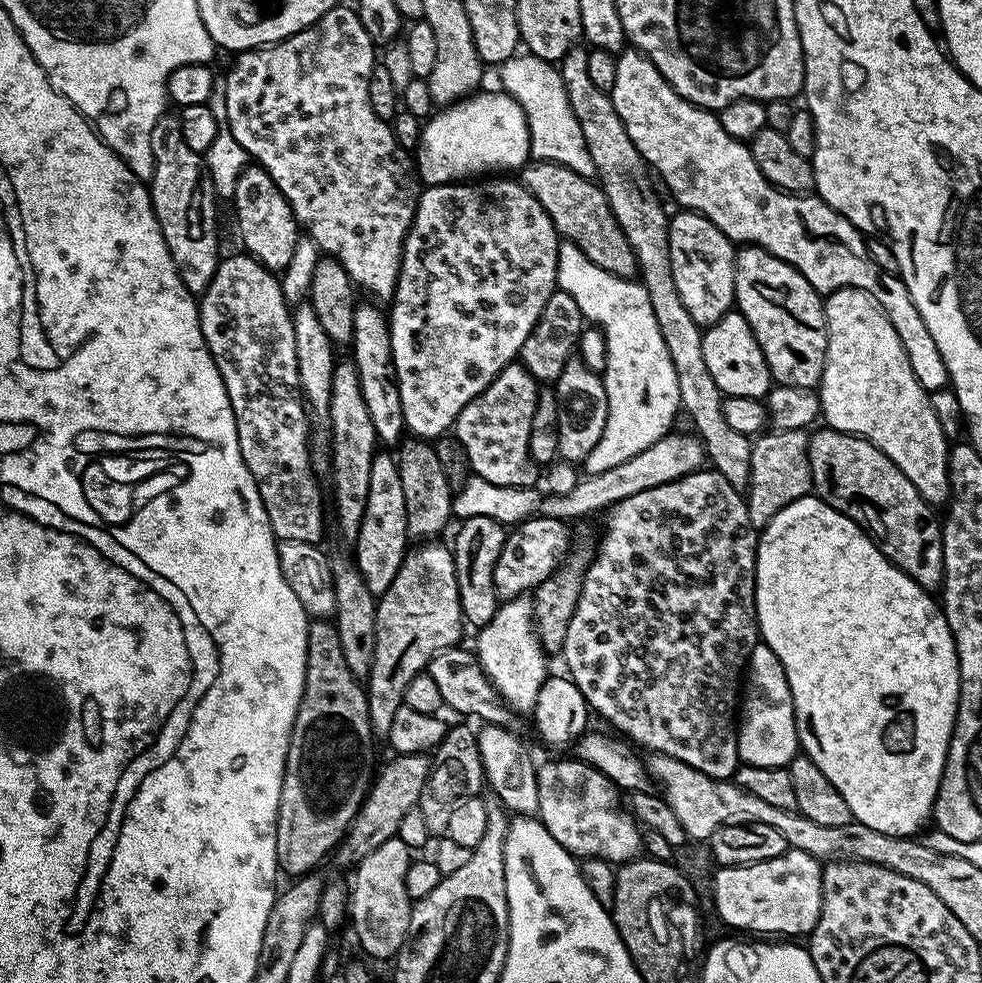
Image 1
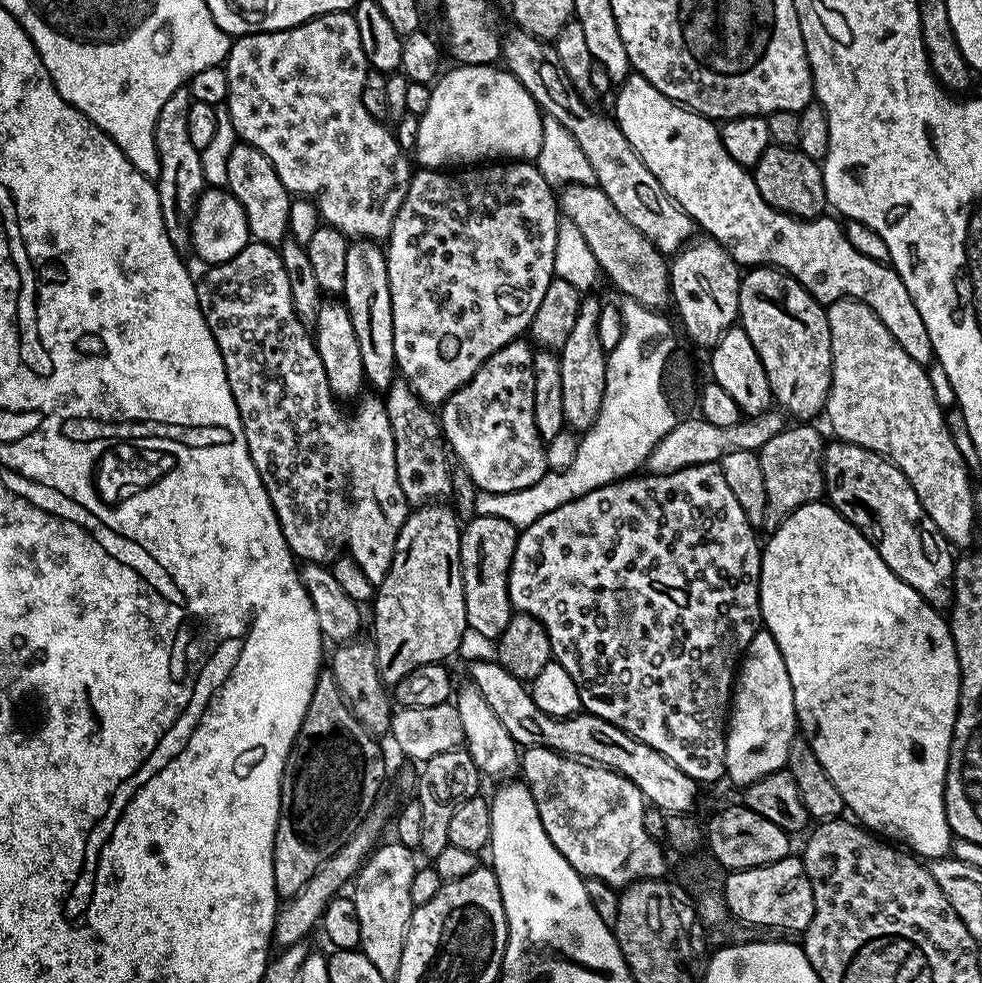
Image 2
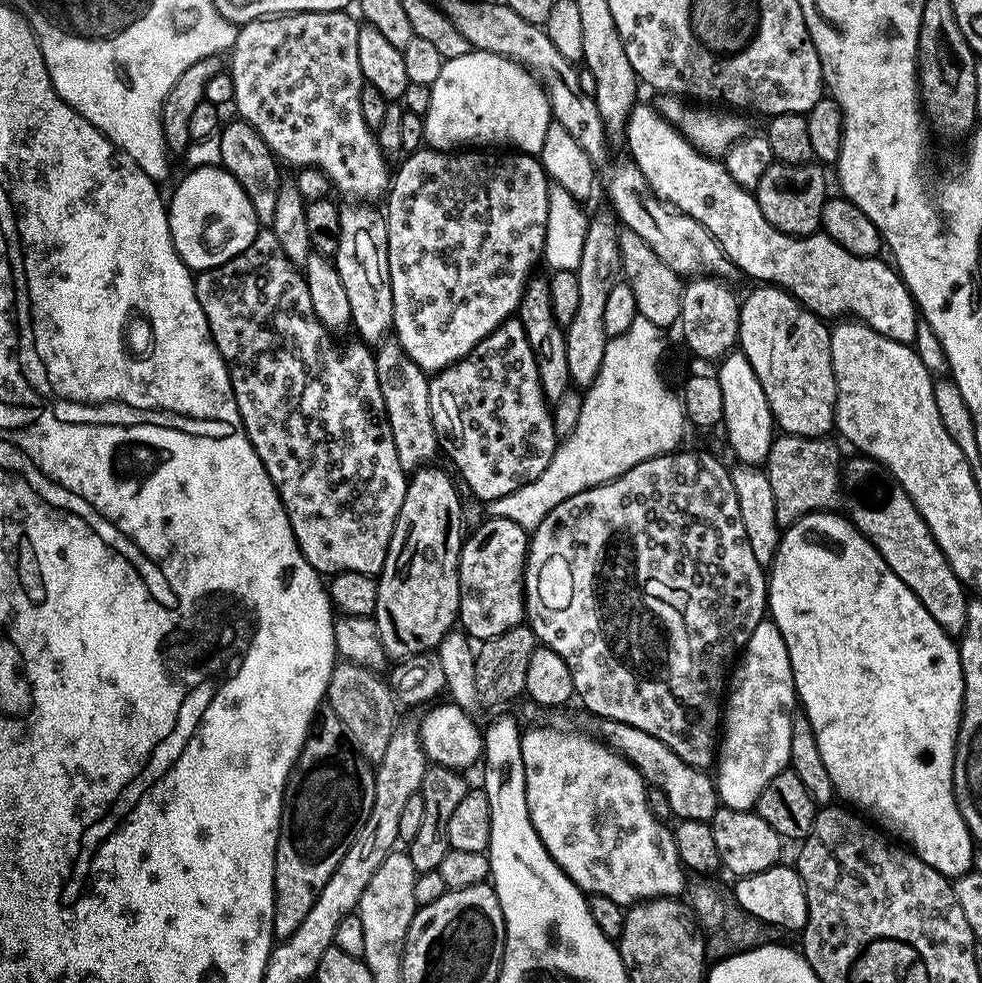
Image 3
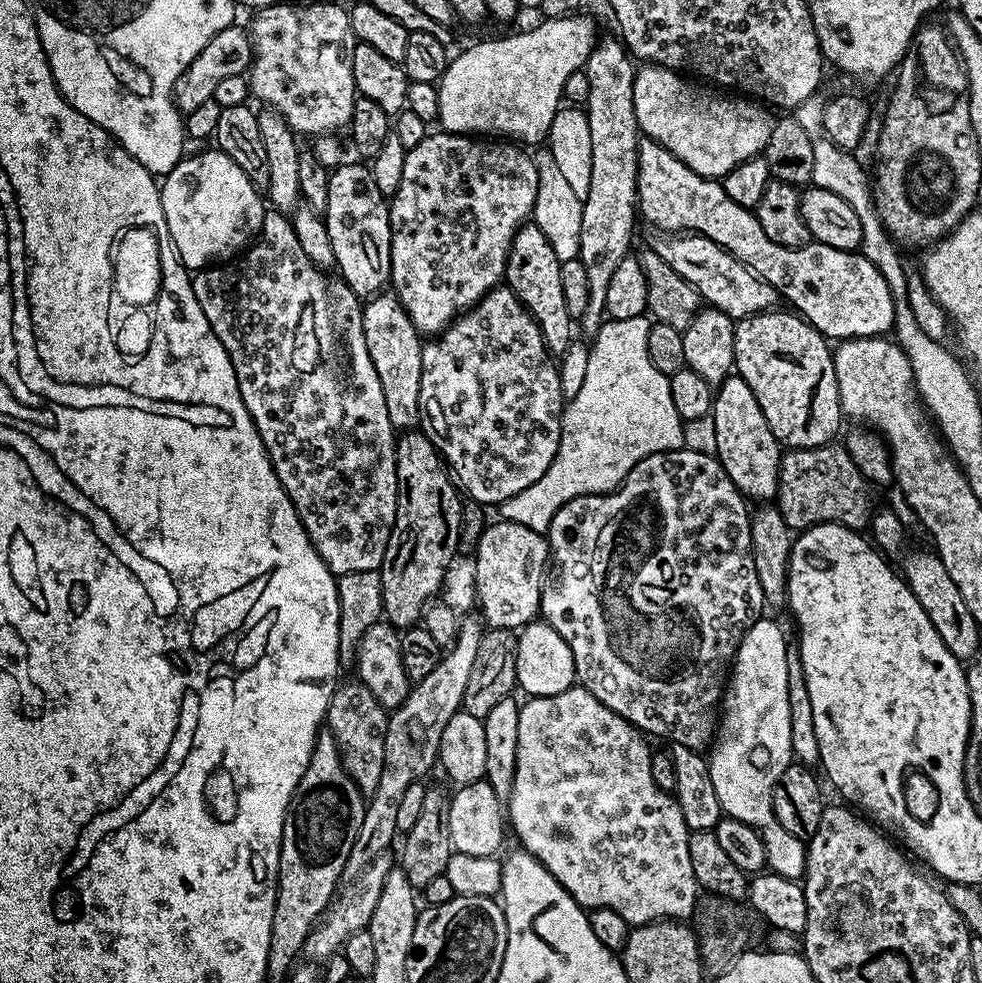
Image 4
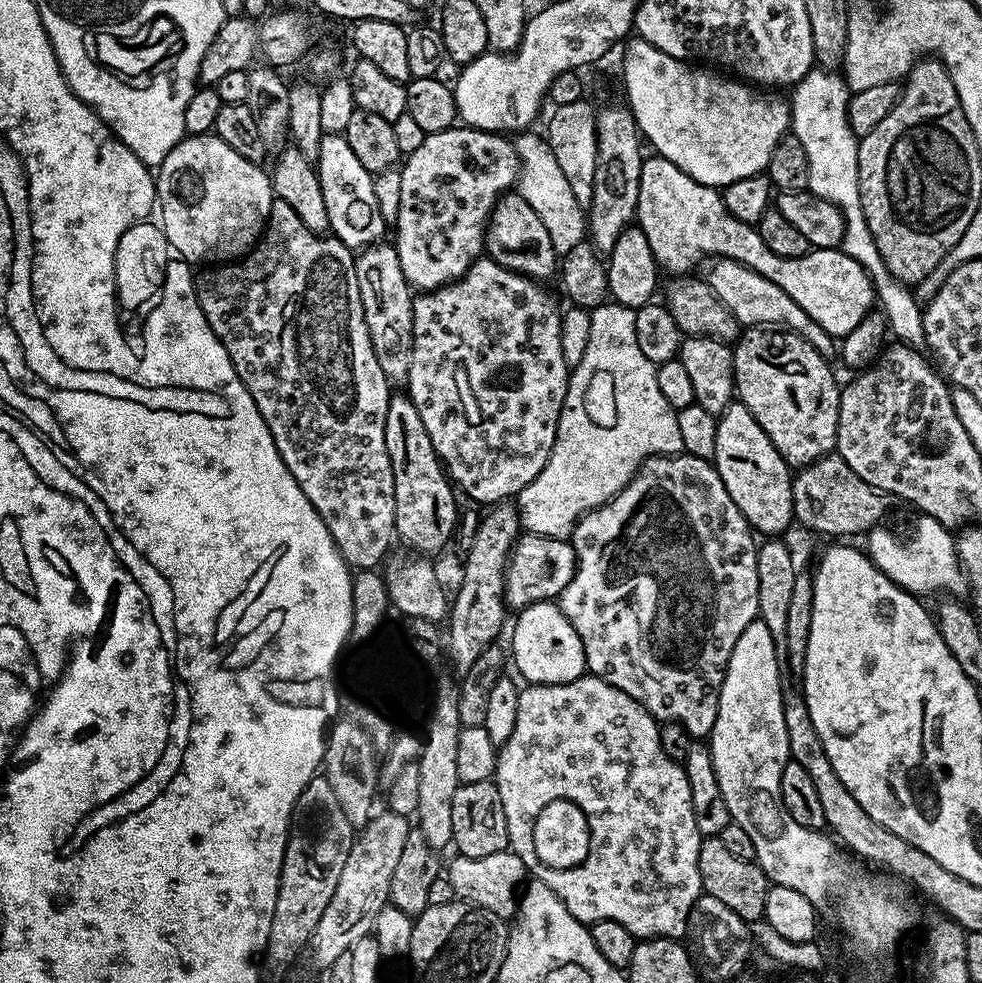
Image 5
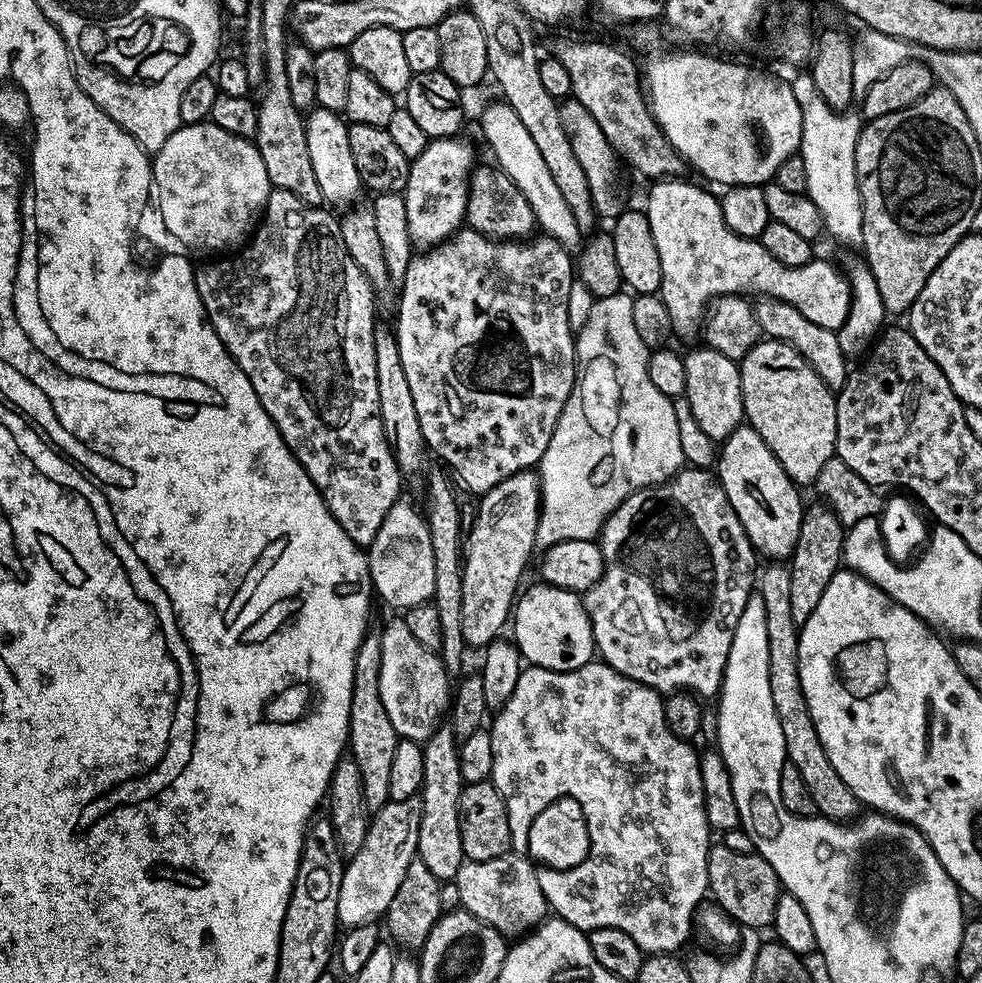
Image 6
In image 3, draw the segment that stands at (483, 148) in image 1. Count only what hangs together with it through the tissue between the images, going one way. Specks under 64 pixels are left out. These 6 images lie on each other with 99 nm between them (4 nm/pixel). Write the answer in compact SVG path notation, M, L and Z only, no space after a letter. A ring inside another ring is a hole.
M470 50L462 58L445 60L442 74L430 85L430 106L424 118L424 144L450 152L461 146L503 146L508 150L538 154L542 142L546 142L548 127L554 122L544 85L528 71L512 60L498 54Z

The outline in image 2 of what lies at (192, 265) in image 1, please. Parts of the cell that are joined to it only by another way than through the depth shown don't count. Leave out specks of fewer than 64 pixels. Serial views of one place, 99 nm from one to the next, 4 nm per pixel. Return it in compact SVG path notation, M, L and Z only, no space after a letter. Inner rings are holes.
M187 87L174 90L174 94L166 98L162 110L158 110L158 122L154 130L156 149L160 159L160 174L155 181L156 193L160 195L162 218L168 237L178 250L189 247L196 201L200 199L200 193L206 188L200 161L201 149L196 148L194 142L190 142L190 133L186 127L186 118L190 114L192 101L191 91Z

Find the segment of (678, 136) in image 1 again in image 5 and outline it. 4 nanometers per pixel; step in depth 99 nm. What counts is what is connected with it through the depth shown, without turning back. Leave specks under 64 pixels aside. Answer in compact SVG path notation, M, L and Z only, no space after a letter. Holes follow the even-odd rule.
M655 154L649 155L642 166L642 174L638 182L638 206L636 207L635 223L646 234L650 241L650 250L654 250L654 258L661 269L668 274L688 274L692 267L700 260L700 255L707 258L723 258L737 260L750 270L762 274L762 278L770 278L770 282L782 286L822 330L829 332L834 338L842 338L862 322L868 313L873 311L876 291L872 289L870 278L854 258L850 258L840 248L812 248L802 258L782 258L762 242L759 231L753 225L742 222L726 210L723 195L717 189L708 188L705 184L699 184L690 174L678 170L674 162L663 160Z

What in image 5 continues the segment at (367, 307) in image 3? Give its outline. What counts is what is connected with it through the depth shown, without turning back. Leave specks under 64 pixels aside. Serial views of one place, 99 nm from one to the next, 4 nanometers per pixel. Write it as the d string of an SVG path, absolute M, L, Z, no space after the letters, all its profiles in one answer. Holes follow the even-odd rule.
M324 134L314 169L322 186L322 198L328 200L326 214L331 235L353 250L363 250L377 243L386 225L378 210L378 198L374 198L374 176L358 162L354 150L350 150L350 142L346 142L342 134Z

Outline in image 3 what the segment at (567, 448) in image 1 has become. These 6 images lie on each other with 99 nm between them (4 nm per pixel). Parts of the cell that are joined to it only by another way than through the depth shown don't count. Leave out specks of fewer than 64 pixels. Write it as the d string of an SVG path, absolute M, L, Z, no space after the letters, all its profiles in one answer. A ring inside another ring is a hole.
M593 215L589 219L582 254L575 261L576 265L574 265L574 271L578 278L578 311L574 314L574 322L570 322L566 326L564 337L566 338L566 359L568 365L570 365L570 378L573 385L580 390L588 389L594 382L594 378L598 378L598 370L602 370L602 358L606 354L606 346L610 339L606 334L606 321L602 317L606 311L606 301L608 295L610 295L610 290L614 290L614 286L621 283L622 280L620 233L617 221L611 215L608 216Z

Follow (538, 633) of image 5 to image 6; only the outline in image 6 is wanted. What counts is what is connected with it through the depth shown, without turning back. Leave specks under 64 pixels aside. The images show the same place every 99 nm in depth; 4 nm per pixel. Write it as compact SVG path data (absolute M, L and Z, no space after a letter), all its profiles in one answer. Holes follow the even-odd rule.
M536 582L526 592L515 601L514 619L510 624L510 632L512 628L511 635L516 647L520 649L521 657L531 667L555 672L578 670L593 663L592 619L588 616L581 593L543 582Z

